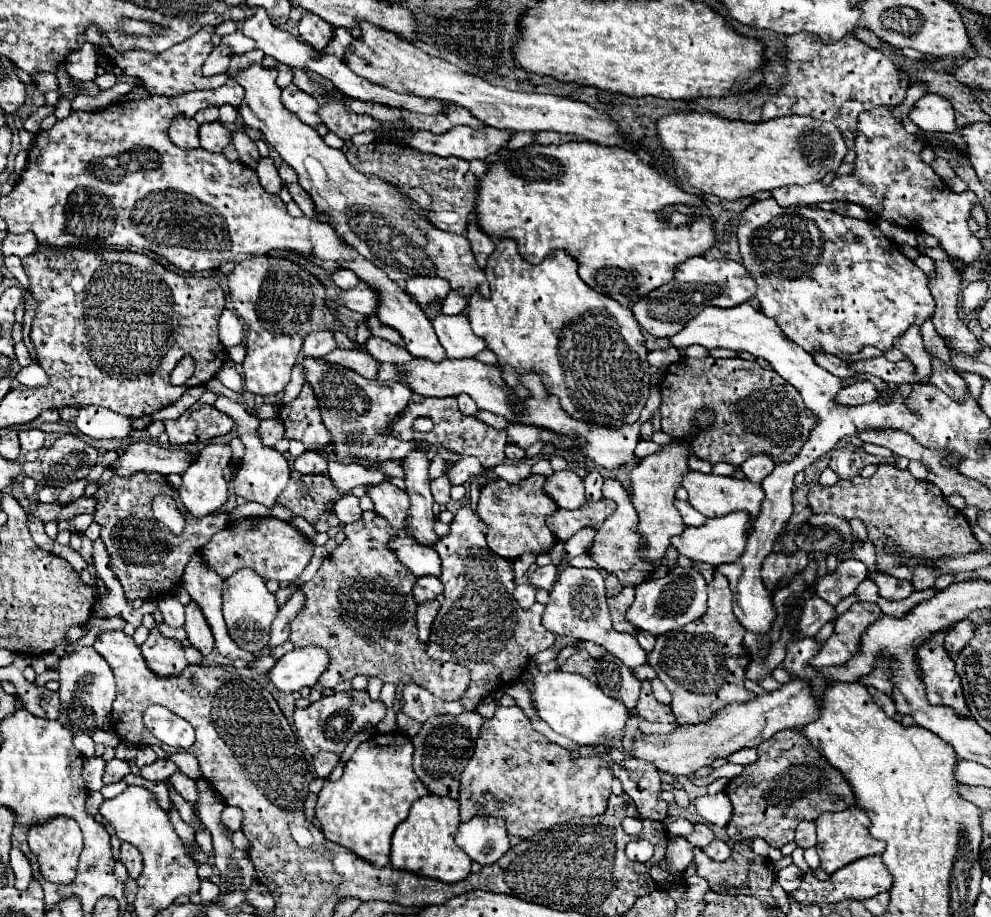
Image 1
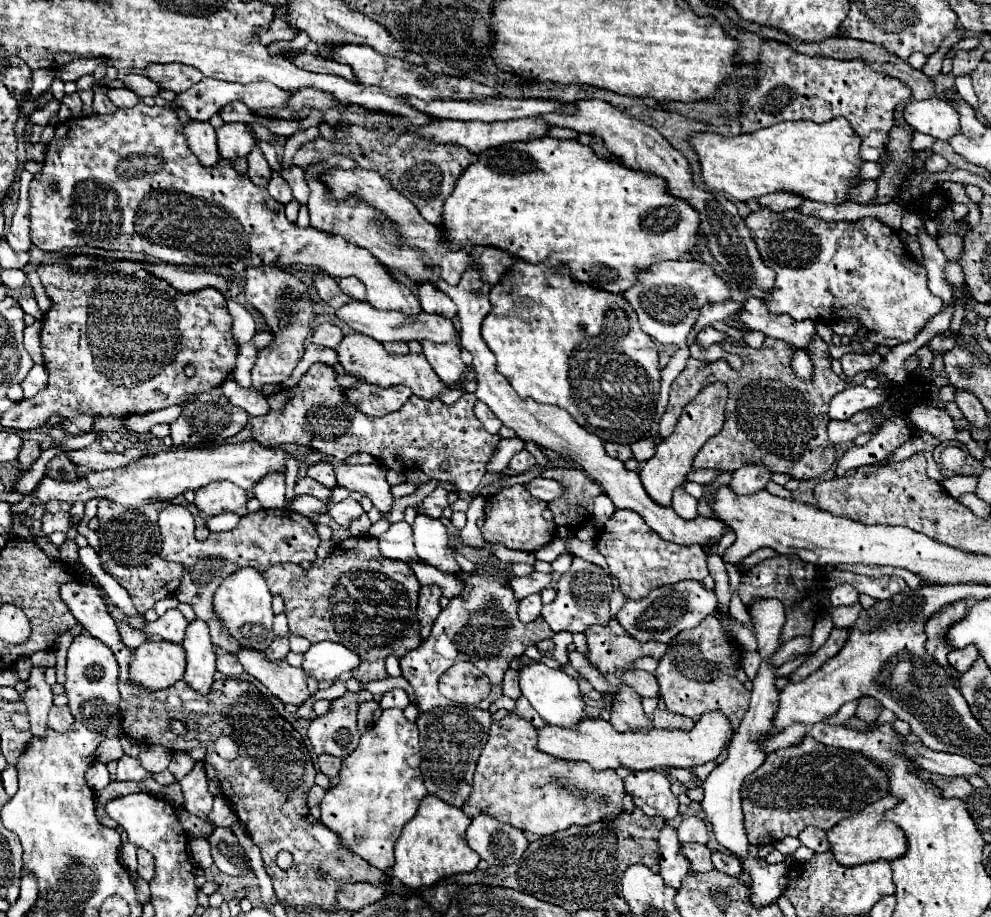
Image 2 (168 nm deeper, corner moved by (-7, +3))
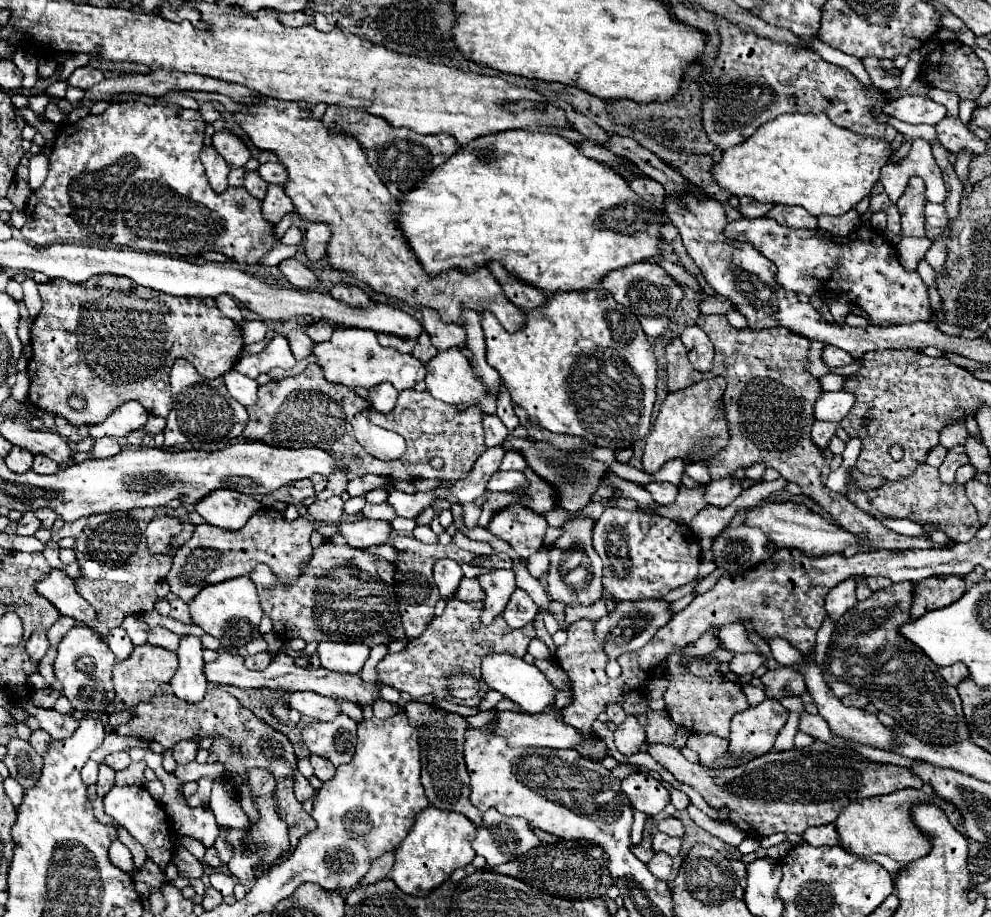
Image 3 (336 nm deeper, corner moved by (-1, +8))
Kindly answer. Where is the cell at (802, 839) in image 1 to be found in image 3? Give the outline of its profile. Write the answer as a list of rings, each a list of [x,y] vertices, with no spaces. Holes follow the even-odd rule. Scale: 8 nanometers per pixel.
[[[834,825],[808,827],[808,831],[802,833],[802,839],[810,845],[838,845],[838,833]]]

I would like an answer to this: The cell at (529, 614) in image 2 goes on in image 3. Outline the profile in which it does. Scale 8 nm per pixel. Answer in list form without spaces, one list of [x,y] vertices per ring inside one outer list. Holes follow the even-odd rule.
[[[522,589],[514,591],[514,595],[510,597],[510,603],[506,605],[506,609],[504,609],[504,613],[502,613],[502,617],[506,619],[506,623],[510,623],[510,627],[514,627],[514,629],[520,629],[520,627],[524,627],[526,623],[534,621],[536,615],[538,615],[536,603],[534,603],[532,597],[530,597],[526,591],[522,591]]]

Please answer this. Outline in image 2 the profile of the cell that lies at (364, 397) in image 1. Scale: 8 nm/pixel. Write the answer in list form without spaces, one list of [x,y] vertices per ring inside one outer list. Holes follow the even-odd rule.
[[[360,384],[356,390],[346,390],[350,402],[368,416],[386,416],[404,406],[404,402],[412,396],[406,386],[390,386],[378,388],[370,384]]]

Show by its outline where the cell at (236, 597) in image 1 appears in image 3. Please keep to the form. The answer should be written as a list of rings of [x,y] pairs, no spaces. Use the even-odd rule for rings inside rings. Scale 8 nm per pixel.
[[[248,575],[234,577],[234,579],[222,581],[218,585],[204,587],[192,599],[192,603],[188,603],[188,607],[192,613],[192,623],[200,625],[204,629],[204,633],[218,637],[222,647],[242,647],[254,639],[264,639],[268,643],[268,651],[278,651],[282,647],[282,639],[278,639],[278,635],[274,635],[274,633],[264,635],[258,629],[264,613],[262,613],[260,601],[258,601],[256,585],[252,583],[252,579]]]

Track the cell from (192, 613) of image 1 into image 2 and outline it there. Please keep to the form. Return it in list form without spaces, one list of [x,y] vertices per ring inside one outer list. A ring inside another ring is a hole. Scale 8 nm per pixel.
[[[202,620],[190,622],[182,646],[186,650],[186,662],[188,662],[184,682],[188,682],[192,690],[206,696],[210,692],[210,686],[214,682],[212,676],[216,672],[216,654],[212,652],[208,624],[204,624]]]

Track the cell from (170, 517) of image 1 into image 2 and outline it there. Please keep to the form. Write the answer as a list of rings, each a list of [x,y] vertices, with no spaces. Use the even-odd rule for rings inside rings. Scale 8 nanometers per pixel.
[[[170,502],[160,512],[158,526],[162,534],[160,558],[180,562],[184,566],[184,576],[180,580],[180,588],[176,590],[176,598],[194,608],[196,616],[208,624],[212,644],[218,644],[226,652],[238,652],[242,646],[230,634],[224,634],[220,630],[220,622],[216,622],[216,616],[212,612],[212,594],[222,584],[222,580],[244,566],[252,566],[258,572],[264,572],[268,566],[280,562],[314,562],[316,548],[320,544],[316,524],[310,518],[296,514],[288,508],[252,512],[244,516],[234,530],[210,534],[204,542],[196,540],[195,520],[190,510],[186,510],[186,506],[176,506]]]

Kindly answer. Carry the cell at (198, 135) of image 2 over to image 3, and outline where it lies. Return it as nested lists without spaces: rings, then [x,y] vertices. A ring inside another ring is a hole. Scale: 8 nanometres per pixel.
[[[204,145],[202,151],[200,151],[200,159],[204,163],[204,169],[206,169],[206,175],[210,179],[210,185],[214,191],[222,193],[226,187],[228,187],[228,171],[230,167],[226,165],[226,161],[222,159],[222,155],[218,155],[218,151],[212,147],[212,145]]]

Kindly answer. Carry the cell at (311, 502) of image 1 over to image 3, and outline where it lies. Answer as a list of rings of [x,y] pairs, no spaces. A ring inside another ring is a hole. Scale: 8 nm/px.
[[[302,479],[302,481],[292,483],[290,495],[292,495],[292,499],[294,499],[296,503],[302,503],[304,499],[314,497],[314,495],[316,495],[316,491],[314,491],[314,487],[312,487],[312,481],[310,481],[310,479]]]

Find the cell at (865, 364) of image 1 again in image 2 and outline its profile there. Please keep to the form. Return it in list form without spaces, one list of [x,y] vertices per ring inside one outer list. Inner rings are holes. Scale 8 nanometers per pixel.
[[[844,354],[840,362],[842,362],[844,374],[846,374],[848,378],[852,378],[852,376],[856,376],[858,372],[876,368],[876,366],[882,362],[882,356],[880,356],[880,354]]]

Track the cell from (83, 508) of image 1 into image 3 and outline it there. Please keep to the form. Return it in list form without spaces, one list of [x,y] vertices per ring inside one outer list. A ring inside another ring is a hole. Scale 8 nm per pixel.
[[[24,513],[22,519],[18,521],[18,529],[16,535],[34,535],[34,531],[38,531],[42,527],[42,521],[38,517],[34,517],[34,513]]]

